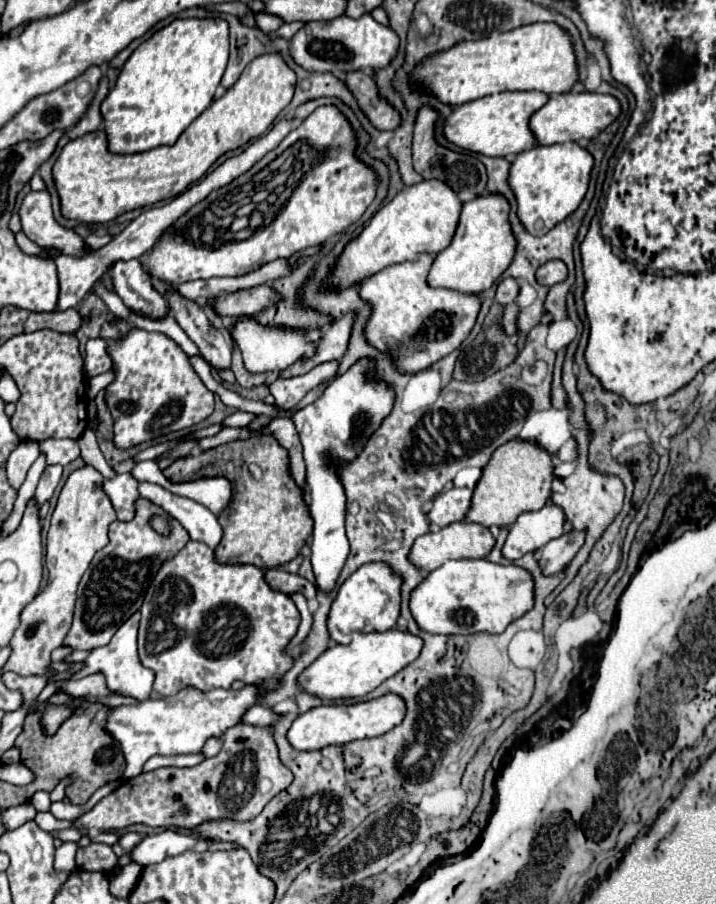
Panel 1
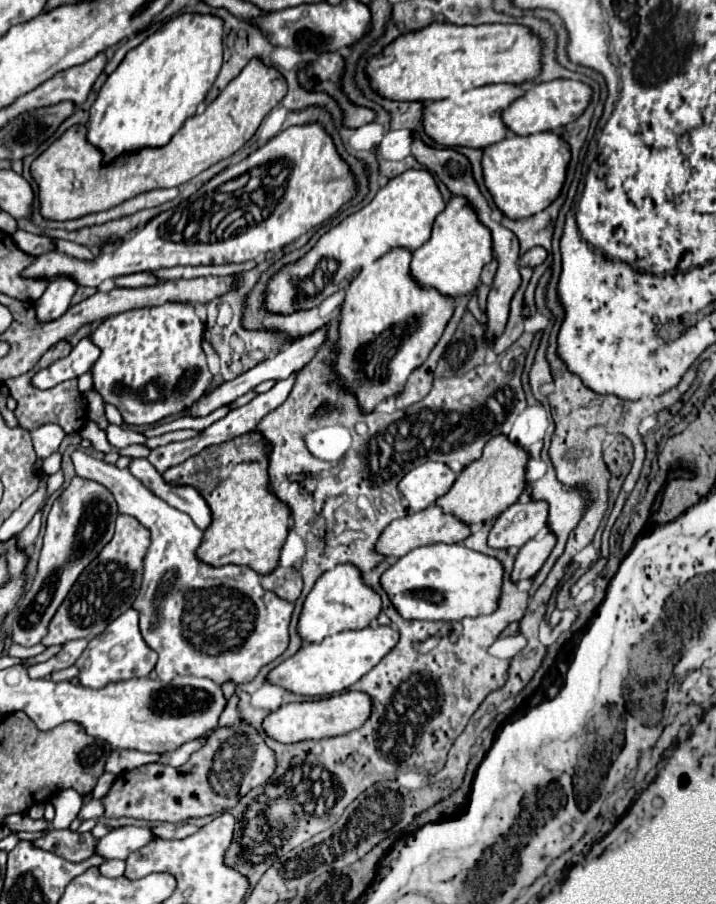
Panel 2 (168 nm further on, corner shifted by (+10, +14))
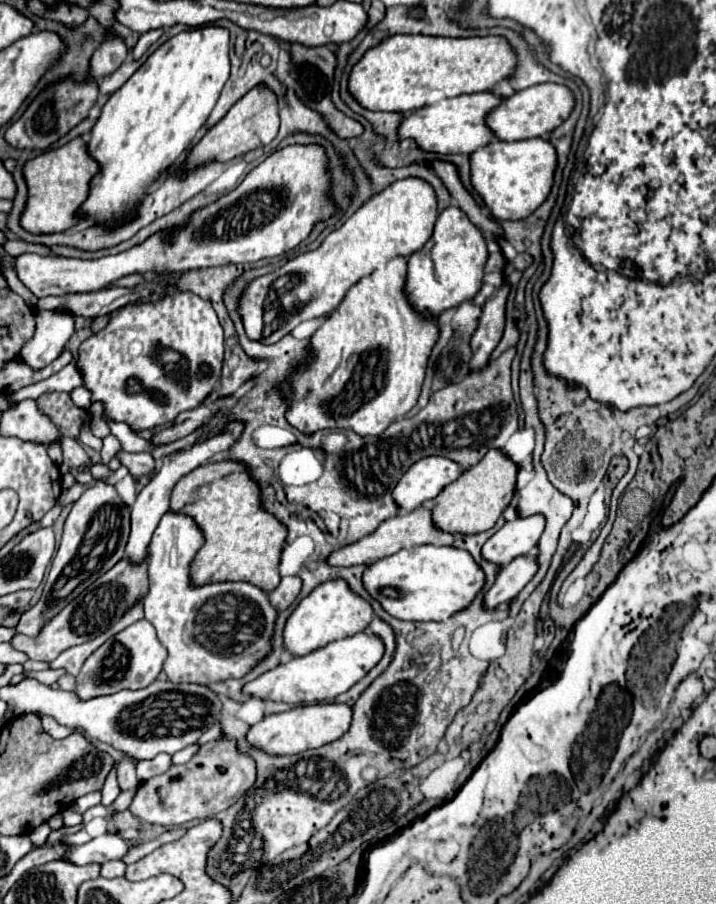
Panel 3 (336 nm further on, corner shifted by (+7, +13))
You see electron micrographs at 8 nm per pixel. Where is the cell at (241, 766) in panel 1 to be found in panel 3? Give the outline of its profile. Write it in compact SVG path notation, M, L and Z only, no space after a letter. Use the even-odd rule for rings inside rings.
M210 741L202 745L188 763L170 767L166 773L142 783L130 811L146 823L178 827L192 819L208 819L228 809L254 785L254 779L256 765L248 755L236 751L236 741Z

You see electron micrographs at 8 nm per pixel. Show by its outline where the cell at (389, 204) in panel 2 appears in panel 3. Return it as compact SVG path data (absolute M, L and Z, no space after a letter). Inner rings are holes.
M408 177L388 185L370 197L340 229L332 231L318 249L294 257L284 267L246 285L238 299L238 313L248 339L272 345L298 323L326 317L342 303L346 291L378 265L418 251L430 239L436 217L436 195L424 179Z

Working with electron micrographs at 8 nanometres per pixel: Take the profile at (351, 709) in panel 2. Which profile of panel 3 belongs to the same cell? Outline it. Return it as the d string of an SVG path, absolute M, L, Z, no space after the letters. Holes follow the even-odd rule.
M316 703L316 705L300 705L286 713L268 715L260 723L252 725L246 733L246 739L252 747L268 753L268 755L296 755L306 749L316 749L326 743L332 743L348 731L352 721L352 707L338 703Z

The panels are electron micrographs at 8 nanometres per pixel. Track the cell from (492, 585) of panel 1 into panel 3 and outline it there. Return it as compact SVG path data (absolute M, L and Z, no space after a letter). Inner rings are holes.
M420 545L400 549L394 555L374 561L366 567L362 583L370 597L374 597L382 609L396 619L444 621L472 603L484 585L484 571L480 571L472 555L464 549Z

